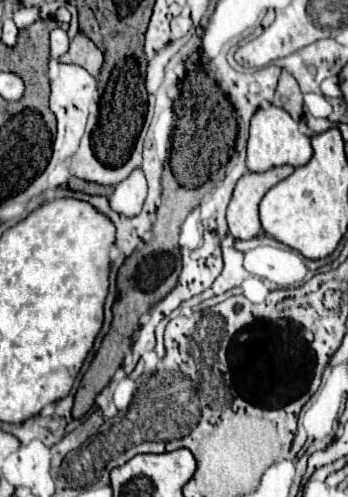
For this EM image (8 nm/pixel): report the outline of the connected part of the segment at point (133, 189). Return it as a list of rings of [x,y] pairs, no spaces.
[[[136,169],[128,179],[118,183],[114,193],[110,195],[110,207],[112,211],[126,215],[126,217],[136,217],[142,211],[142,205],[146,201],[146,179],[140,169]]]

